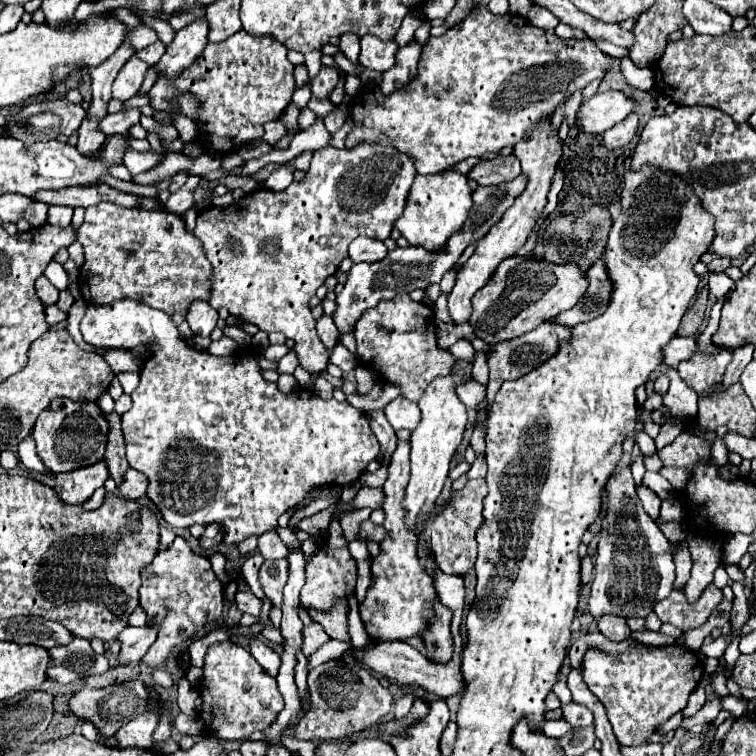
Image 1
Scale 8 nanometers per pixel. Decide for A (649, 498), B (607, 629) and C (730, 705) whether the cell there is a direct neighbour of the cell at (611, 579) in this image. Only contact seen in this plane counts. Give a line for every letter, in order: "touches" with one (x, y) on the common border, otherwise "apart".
A: touches (642, 505)
B: touches (609, 614)
C: apart

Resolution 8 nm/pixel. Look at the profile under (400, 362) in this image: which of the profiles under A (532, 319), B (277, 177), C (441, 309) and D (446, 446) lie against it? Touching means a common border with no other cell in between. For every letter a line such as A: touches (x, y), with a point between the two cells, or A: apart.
A: apart
B: apart
C: touches (433, 313)
D: touches (434, 378)

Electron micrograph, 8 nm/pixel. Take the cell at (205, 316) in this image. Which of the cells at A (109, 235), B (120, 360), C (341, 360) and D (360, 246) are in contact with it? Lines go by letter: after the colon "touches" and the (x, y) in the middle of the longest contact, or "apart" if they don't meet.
A: touches (193, 302)
B: apart
C: apart
D: apart

